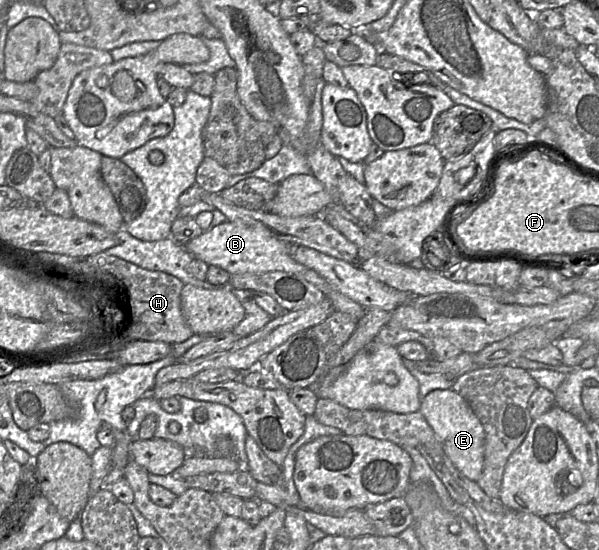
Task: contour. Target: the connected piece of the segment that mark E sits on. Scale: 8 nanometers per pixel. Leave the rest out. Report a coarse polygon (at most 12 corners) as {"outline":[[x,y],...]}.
{"outline":[[452,389],[429,392],[420,412],[454,466],[484,467],[483,426]]}

